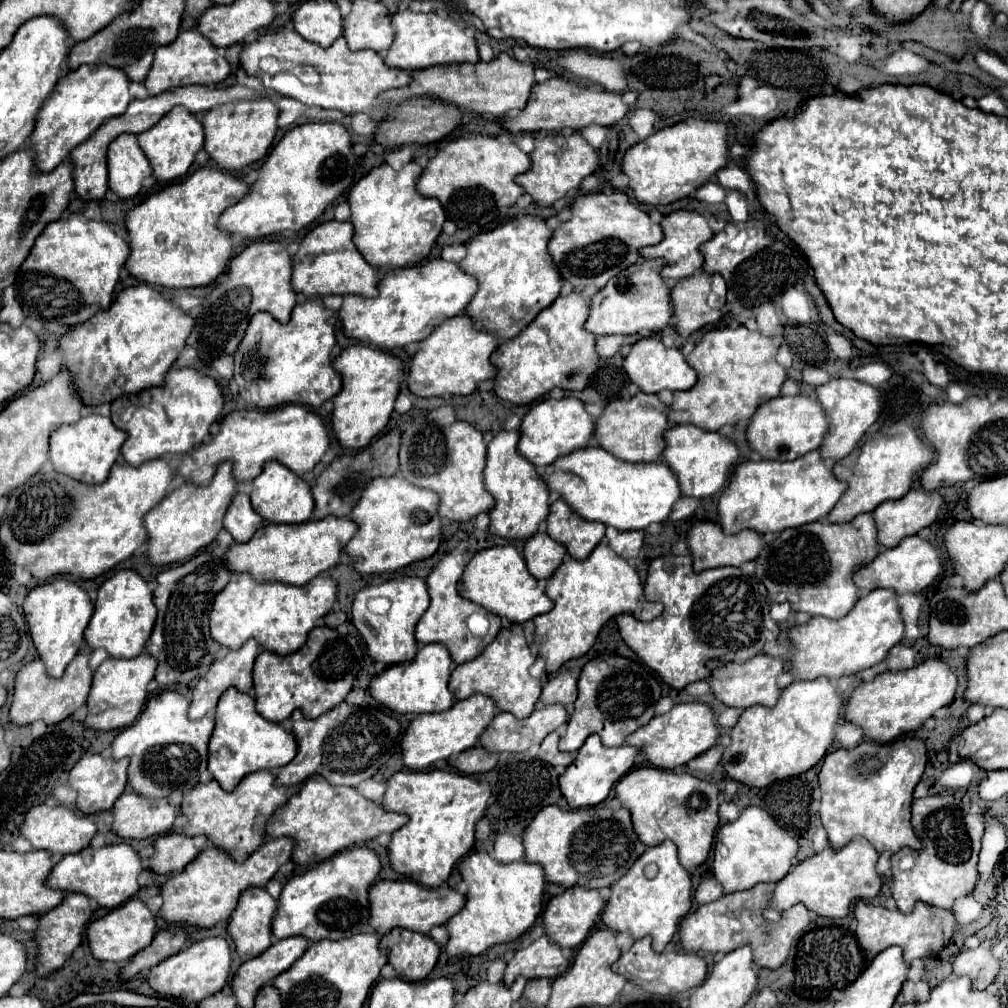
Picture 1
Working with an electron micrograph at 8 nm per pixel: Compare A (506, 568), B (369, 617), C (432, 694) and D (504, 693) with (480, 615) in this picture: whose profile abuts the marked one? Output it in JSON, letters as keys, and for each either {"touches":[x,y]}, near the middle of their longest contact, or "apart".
{"A":{"touches":[472,600]},"B":{"touches":[423,613]},"C":{"touches":[445,646]},"D":{"touches":[481,651]}}

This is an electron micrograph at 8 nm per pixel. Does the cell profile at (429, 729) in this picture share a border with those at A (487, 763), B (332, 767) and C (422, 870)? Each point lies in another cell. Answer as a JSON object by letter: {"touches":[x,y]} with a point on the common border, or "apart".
{"A":{"touches":[462,752]},"B":{"touches":[401,742]},"C":{"touches":[418,770]}}

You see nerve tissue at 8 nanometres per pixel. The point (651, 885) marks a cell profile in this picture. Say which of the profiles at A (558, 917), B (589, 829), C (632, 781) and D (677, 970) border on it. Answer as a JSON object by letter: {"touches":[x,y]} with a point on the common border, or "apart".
{"A":{"touches":[603,909]},"B":{"touches":[630,868]},"C":{"touches":[676,849]},"D":{"touches":[651,942]}}

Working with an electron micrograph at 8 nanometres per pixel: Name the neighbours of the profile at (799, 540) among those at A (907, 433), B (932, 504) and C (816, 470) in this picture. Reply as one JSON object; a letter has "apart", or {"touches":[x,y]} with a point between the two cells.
{"A":{"touches":[847,521]},"B":{"touches":[878,530]},"C":{"touches":[803,525]}}

